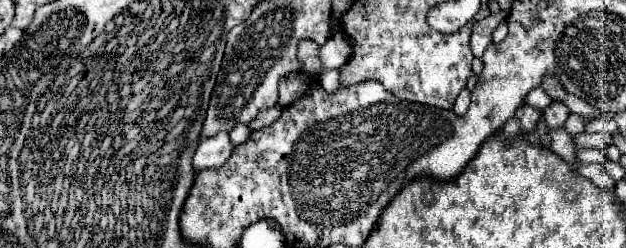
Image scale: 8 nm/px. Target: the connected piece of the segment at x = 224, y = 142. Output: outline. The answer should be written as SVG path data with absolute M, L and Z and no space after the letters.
M218 132L216 136L202 140L194 154L194 170L222 166L230 158L232 150L234 144L230 142L228 132Z

